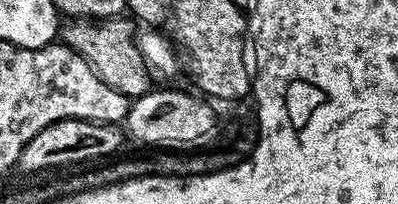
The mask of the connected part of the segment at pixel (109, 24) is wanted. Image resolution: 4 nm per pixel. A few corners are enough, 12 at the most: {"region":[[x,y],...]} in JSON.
{"region":[[124,16],[63,23],[62,42],[130,100],[150,71]]}

